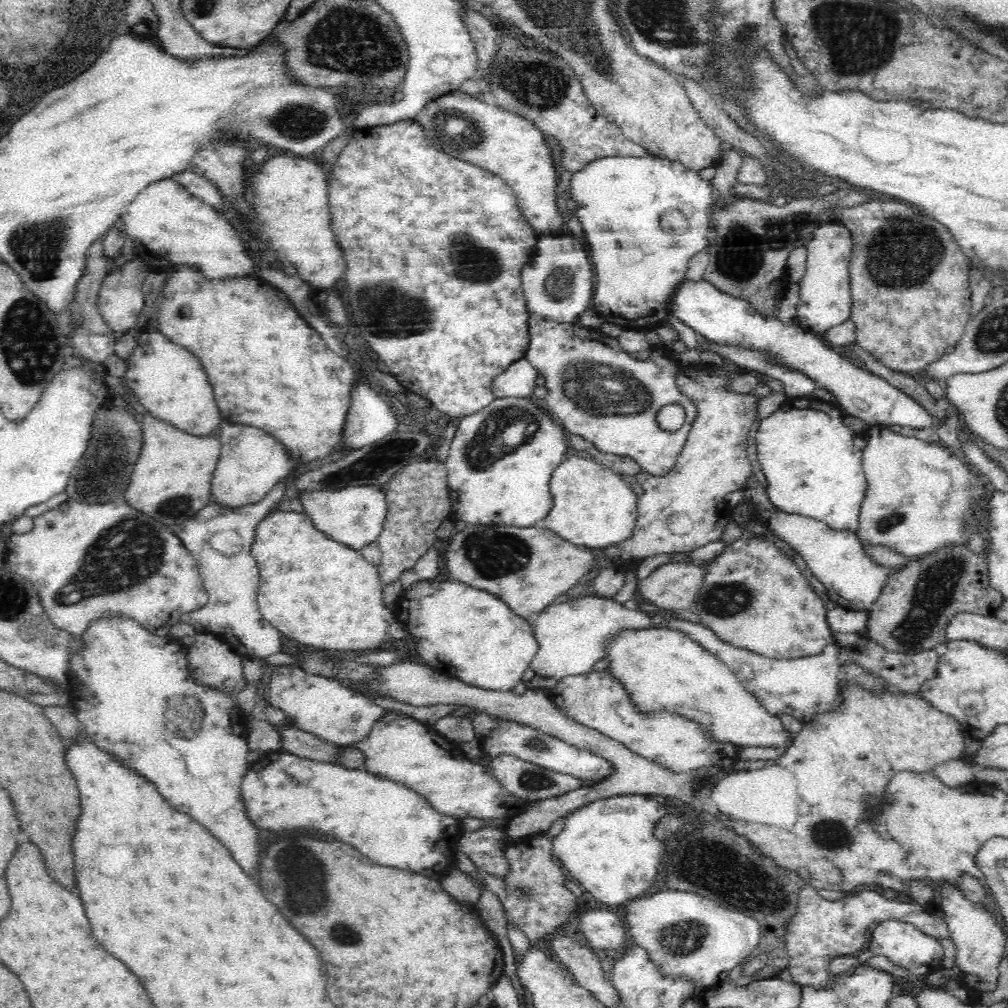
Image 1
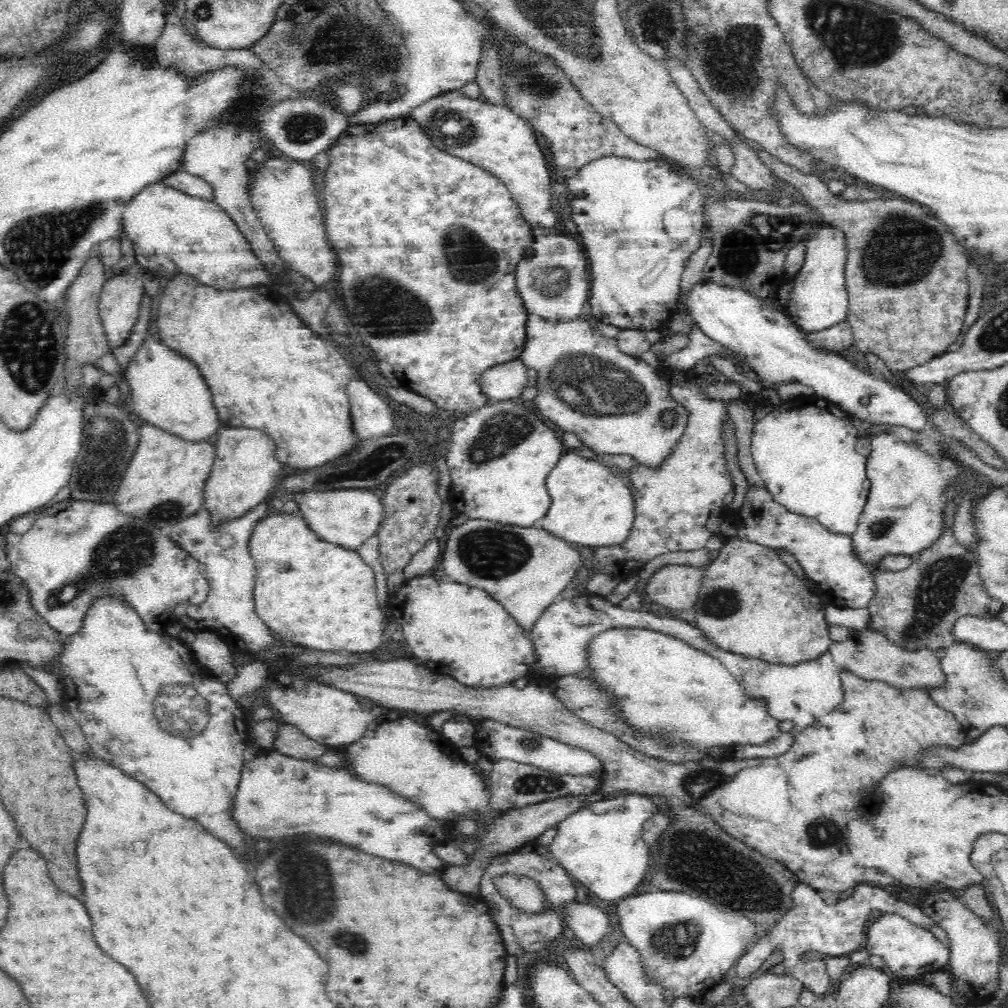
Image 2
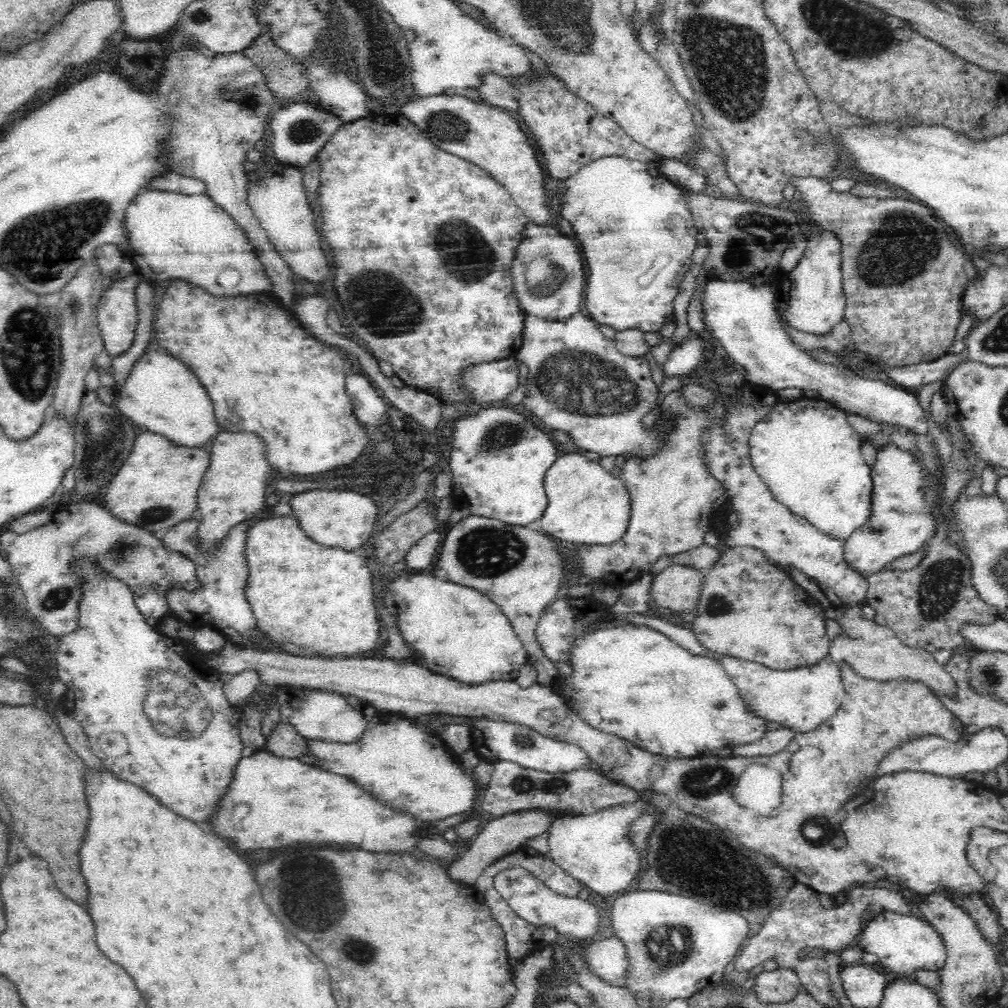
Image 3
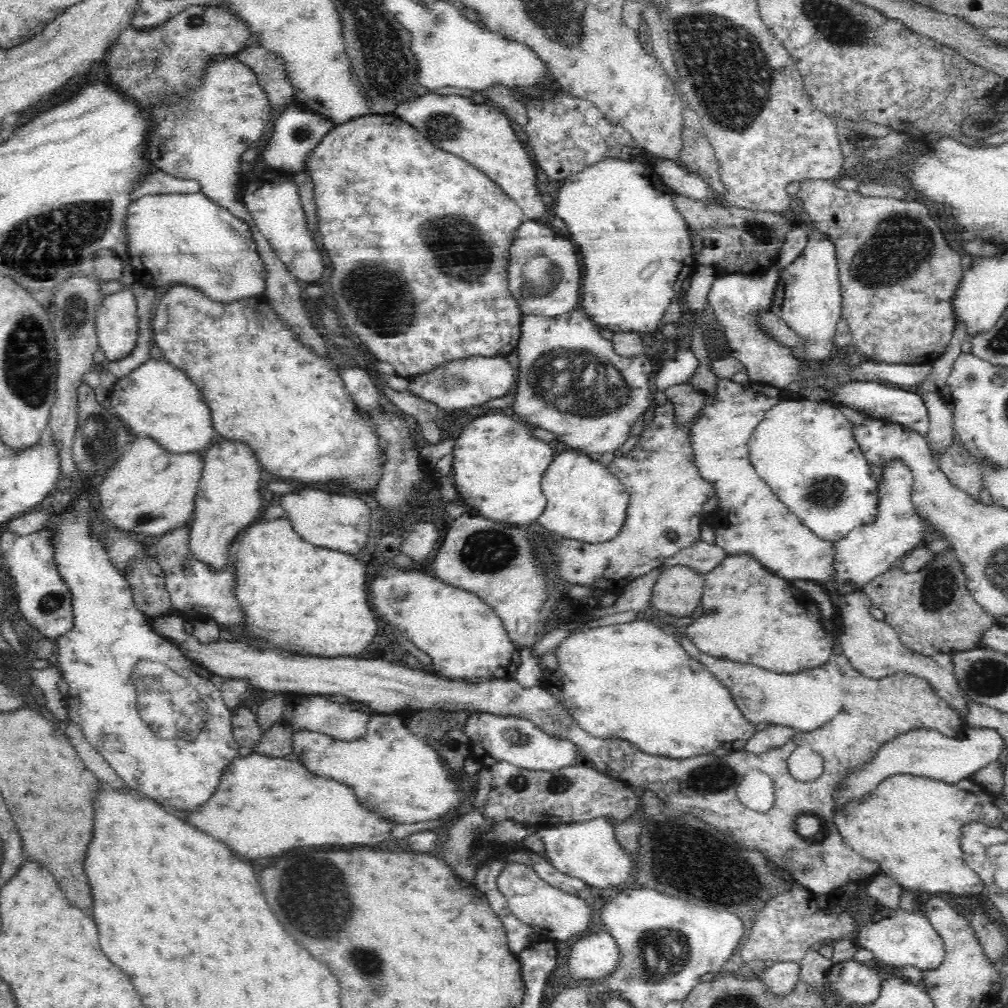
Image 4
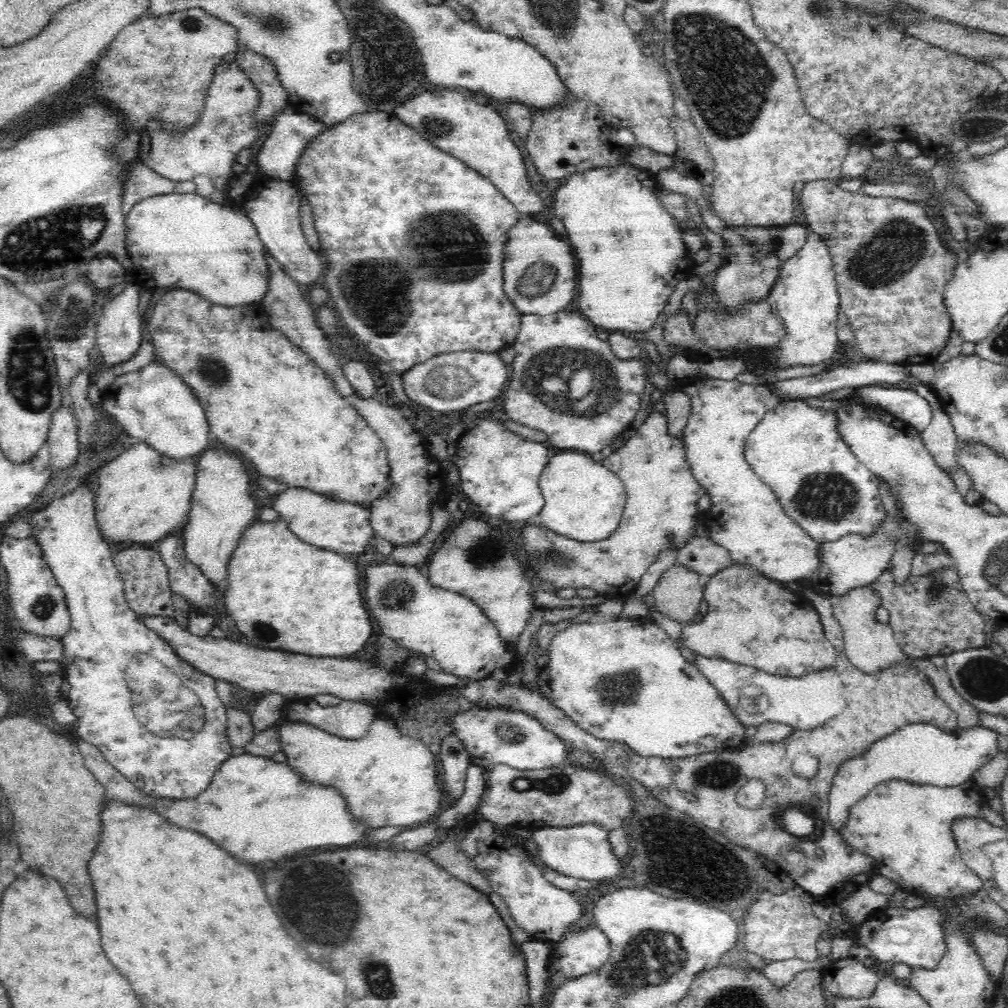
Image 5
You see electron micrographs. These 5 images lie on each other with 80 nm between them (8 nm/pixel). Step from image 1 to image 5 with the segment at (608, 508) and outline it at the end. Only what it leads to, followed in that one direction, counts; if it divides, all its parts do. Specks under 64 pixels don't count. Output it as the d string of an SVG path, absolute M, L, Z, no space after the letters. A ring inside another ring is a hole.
M562 452L551 458L540 476L545 504L538 518L533 519L536 524L580 542L607 540L613 536L627 503L625 484L618 475L586 454Z

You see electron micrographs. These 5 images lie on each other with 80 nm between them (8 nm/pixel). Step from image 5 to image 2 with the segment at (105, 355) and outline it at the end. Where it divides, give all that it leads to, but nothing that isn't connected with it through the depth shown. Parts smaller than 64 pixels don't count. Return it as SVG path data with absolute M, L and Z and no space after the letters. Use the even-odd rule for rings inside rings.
M136 263L126 268L122 274L114 275L103 286L99 300L99 314L105 329L104 334L108 337L108 342L110 343L110 350L124 344L138 321L140 300L145 294L143 283L146 274L147 271Z

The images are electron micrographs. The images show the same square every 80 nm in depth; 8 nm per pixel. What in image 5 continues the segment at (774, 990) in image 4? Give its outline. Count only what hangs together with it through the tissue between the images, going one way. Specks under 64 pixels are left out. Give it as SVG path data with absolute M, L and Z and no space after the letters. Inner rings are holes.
M831 954L827 957L820 955L818 960L814 960L814 962L805 962L801 958L771 961L763 968L762 972L774 986L784 988L796 978L798 972L802 972L806 968L821 969L825 963L830 962L830 958Z

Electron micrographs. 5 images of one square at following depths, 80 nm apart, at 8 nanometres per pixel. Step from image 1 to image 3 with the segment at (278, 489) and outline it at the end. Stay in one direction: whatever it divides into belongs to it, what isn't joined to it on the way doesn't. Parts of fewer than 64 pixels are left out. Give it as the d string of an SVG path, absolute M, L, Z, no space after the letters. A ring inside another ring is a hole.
M193 516L173 526L165 535L161 535L167 549L180 552L196 563L196 579L202 581L202 588L186 592L183 588L172 588L166 599L171 615L180 619L183 624L197 630L204 626L220 631L229 642L238 645L252 644L258 636L258 622L250 603L246 600L246 582L248 582L248 559L246 559L246 536L249 530L248 521L235 524L220 542L213 553L198 549L200 518Z

